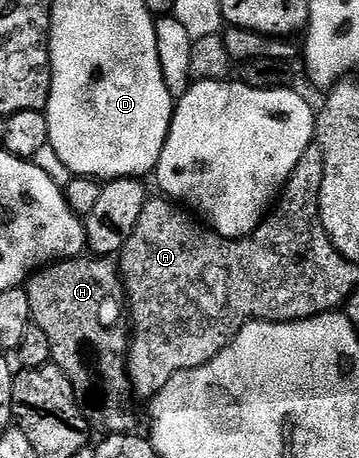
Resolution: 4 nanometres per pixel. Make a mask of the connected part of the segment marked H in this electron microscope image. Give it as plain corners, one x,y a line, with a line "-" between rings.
79,257
76,259
63,259
59,262
49,264
37,271
26,280
24,286
28,293
28,301
32,305
32,321
40,329
44,329
48,336
48,345
52,345
51,360
55,367
60,368
64,377
73,385
74,392
78,398
78,404
82,406
84,417
88,420
91,428
102,430
102,433
111,435
125,435
133,432
134,427
134,407
130,404
132,400
132,388
130,386
130,373
126,369
126,359
130,356
131,328
128,326
128,304
126,302
126,287
122,283
122,273
119,264
110,257

